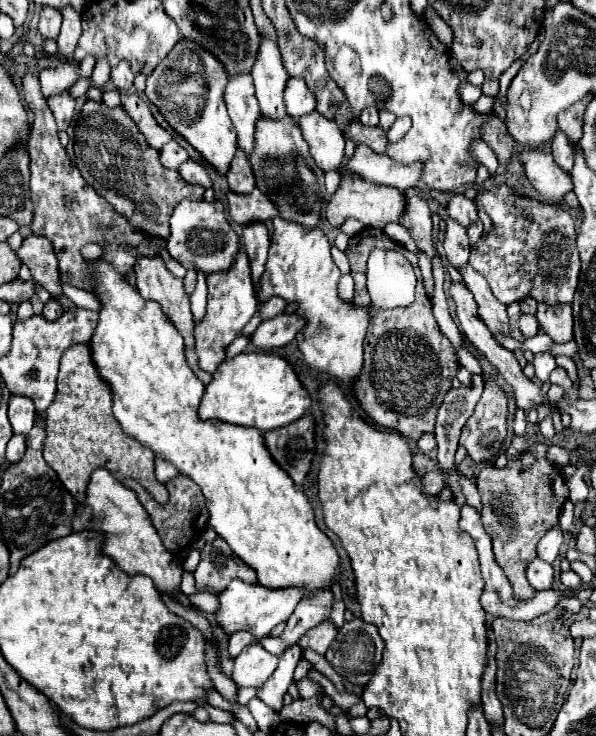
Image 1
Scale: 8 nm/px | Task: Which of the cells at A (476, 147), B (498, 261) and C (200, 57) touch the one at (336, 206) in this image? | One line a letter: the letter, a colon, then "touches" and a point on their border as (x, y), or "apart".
A: apart
B: apart
C: apart

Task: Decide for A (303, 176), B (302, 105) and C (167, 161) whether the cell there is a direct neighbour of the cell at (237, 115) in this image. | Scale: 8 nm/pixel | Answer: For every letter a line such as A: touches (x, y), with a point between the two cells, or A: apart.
A: touches (254, 136)
B: apart
C: apart

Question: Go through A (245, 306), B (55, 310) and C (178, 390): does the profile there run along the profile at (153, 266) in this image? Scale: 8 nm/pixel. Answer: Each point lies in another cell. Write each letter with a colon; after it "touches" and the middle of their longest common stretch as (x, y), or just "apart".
A: touches (193, 336)
B: apart
C: touches (163, 311)

